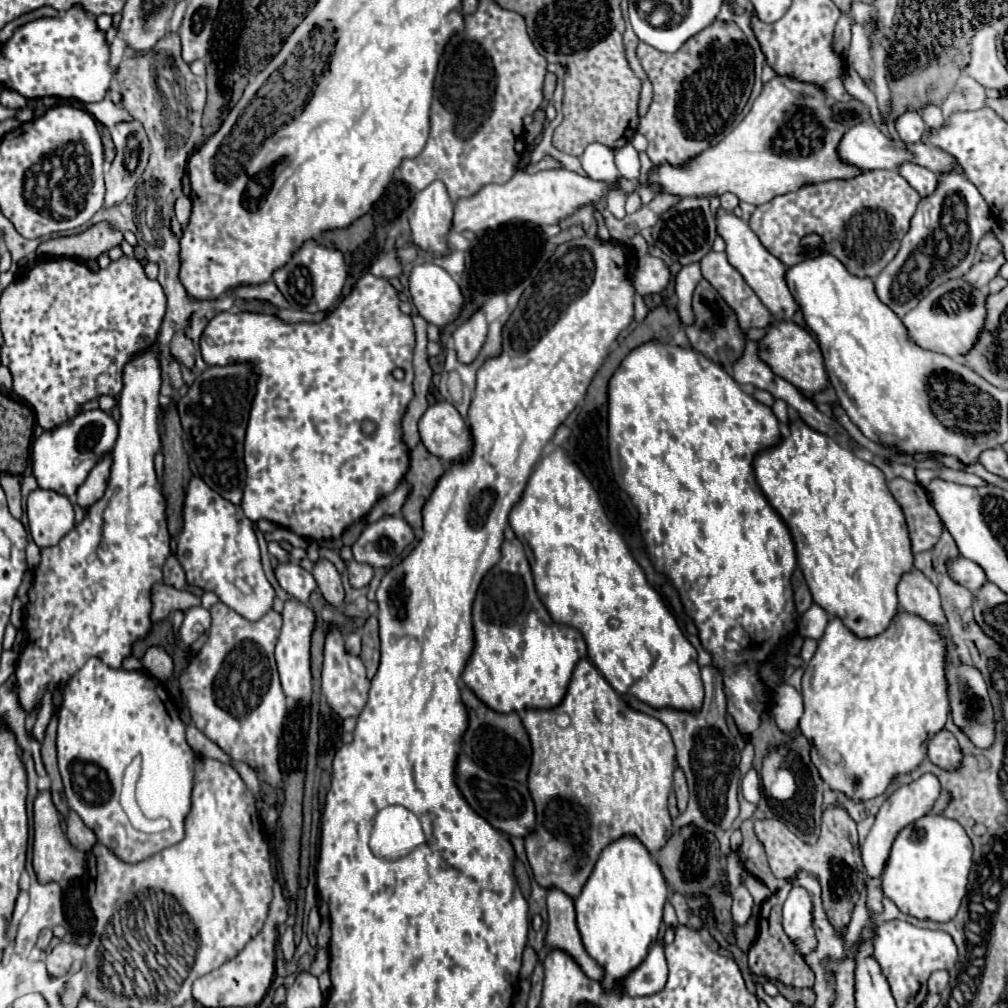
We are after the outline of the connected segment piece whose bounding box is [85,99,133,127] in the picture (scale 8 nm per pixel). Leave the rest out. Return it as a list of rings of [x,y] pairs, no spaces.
[[[105,99],[105,101],[95,103],[95,105],[85,105],[85,107],[87,107],[87,111],[95,119],[99,119],[107,127],[115,127],[117,123],[129,123],[129,121],[133,121],[133,117],[125,109],[117,107],[111,99]]]

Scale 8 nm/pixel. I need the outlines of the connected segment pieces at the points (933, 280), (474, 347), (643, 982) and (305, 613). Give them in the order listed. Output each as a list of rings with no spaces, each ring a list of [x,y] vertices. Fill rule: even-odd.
[[[939,175],[937,191],[923,197],[915,217],[911,219],[909,233],[901,239],[899,253],[887,263],[887,267],[875,279],[877,295],[887,303],[897,315],[905,315],[933,289],[945,283],[945,279],[955,279],[965,275],[975,259],[979,239],[993,229],[993,215],[973,183],[957,175]],[[903,267],[903,285],[901,285]]]
[[[477,309],[465,323],[461,323],[455,333],[453,333],[453,341],[455,341],[455,351],[457,357],[463,363],[471,363],[477,357],[477,351],[481,351],[483,343],[487,337],[487,321],[485,321],[485,313],[483,309]]]
[[[662,923],[655,945],[651,947],[649,955],[641,961],[639,967],[635,967],[631,973],[627,973],[621,981],[619,987],[631,995],[631,997],[641,997],[641,995],[653,995],[661,991],[667,979],[667,963],[663,955],[662,941],[667,926]]]
[[[289,599],[285,601],[283,607],[283,627],[281,627],[281,635],[275,647],[275,661],[279,667],[279,675],[281,675],[281,685],[287,697],[291,699],[307,699],[311,697],[311,657],[309,657],[309,649],[311,649],[311,633],[315,629],[315,611],[297,601],[297,599]]]

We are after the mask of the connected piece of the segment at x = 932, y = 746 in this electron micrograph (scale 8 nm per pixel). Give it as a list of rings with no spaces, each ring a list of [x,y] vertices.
[[[941,729],[927,743],[927,757],[939,767],[957,767],[961,751],[957,751],[957,739],[951,731]]]

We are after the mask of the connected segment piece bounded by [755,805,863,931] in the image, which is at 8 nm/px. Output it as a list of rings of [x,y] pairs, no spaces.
[[[829,805],[821,815],[821,835],[815,845],[803,843],[789,827],[779,819],[759,819],[755,821],[755,833],[759,841],[765,845],[769,867],[777,875],[793,875],[799,869],[805,869],[819,877],[823,887],[823,905],[829,921],[837,931],[851,919],[851,911],[859,899],[859,891],[863,889],[863,863],[857,847],[857,829],[851,815],[841,805]]]

